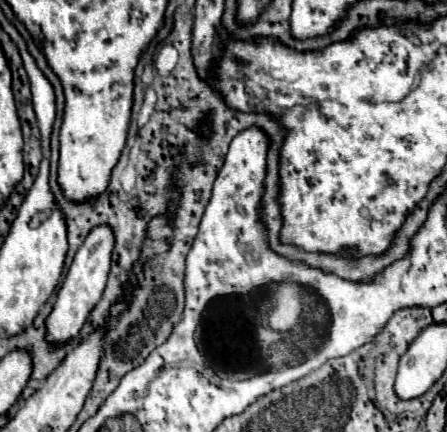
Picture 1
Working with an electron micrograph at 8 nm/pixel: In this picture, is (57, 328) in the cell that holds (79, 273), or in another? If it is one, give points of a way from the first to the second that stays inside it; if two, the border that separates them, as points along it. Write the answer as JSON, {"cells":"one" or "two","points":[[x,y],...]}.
{"cells":"one","points":[[65,299]]}

